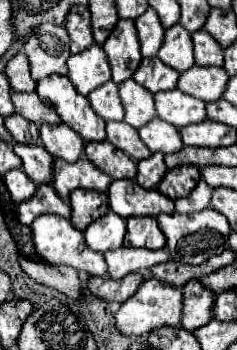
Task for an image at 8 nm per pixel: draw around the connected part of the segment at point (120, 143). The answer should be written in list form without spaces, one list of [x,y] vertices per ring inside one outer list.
[[[107,122],[105,130],[107,130],[107,140],[111,144],[115,144],[115,148],[127,152],[127,156],[131,156],[131,160],[139,162],[151,154],[151,150],[139,138],[137,130],[133,126],[129,126],[127,122]]]

